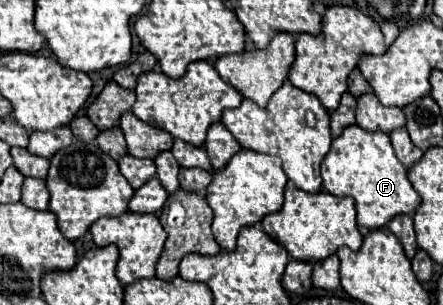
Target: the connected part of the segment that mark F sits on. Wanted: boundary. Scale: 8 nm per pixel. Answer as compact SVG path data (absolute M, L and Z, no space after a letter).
M358 124L346 126L342 134L332 140L330 152L320 164L320 172L326 192L354 198L358 224L370 230L384 228L396 214L410 214L420 204L418 192L408 180L408 172L396 158L390 136L384 132L370 132Z

